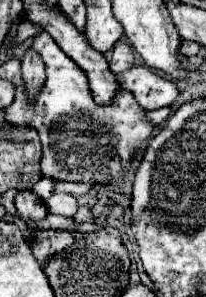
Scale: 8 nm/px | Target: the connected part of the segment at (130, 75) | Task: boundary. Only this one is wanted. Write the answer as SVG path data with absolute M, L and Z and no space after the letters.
M141 66L141 68L129 68L121 74L117 74L117 84L131 92L141 108L155 110L163 106L171 106L177 98L179 90L173 80L157 74L155 70Z

